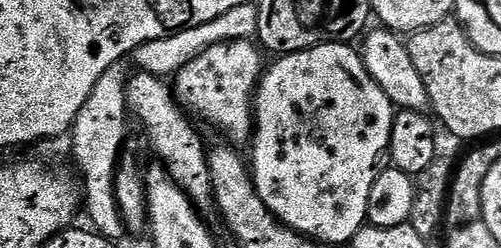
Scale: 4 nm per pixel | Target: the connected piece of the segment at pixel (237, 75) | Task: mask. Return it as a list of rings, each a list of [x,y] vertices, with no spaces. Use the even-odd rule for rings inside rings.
[[[244,40],[241,42],[222,42],[213,44],[207,50],[202,50],[189,64],[185,64],[178,73],[174,75],[173,94],[179,106],[188,115],[196,119],[204,118],[211,126],[216,126],[227,138],[235,142],[246,143],[253,134],[253,99],[259,85],[259,79],[265,73],[264,55],[260,47],[254,41]]]

